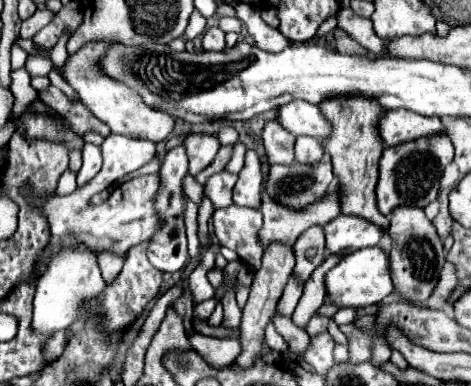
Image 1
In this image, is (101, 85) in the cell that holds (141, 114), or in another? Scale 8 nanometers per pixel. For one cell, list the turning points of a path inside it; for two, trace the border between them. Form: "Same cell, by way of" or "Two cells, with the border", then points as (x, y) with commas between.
Same cell, by way of (116, 108)

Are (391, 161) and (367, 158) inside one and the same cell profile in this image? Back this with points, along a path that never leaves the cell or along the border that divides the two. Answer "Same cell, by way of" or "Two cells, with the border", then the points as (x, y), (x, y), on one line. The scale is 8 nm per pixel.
Two cells, with the border (385, 147), (379, 161), (379, 180), (375, 193), (378, 210), (384, 216), (389, 217)

